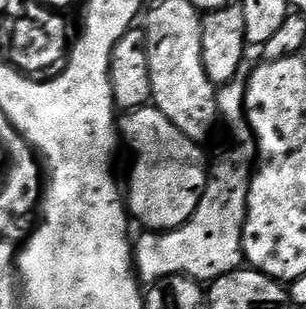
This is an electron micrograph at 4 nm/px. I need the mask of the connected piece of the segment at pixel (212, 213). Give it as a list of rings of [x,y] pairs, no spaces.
[[[246,56],[239,63],[238,72],[232,81],[224,84],[217,94],[218,114],[223,123],[227,123],[233,135],[233,159],[237,163],[236,169],[231,167],[228,171],[212,172],[207,189],[200,199],[199,207],[192,217],[177,230],[167,232],[144,232],[134,244],[134,266],[138,278],[147,285],[157,283],[168,276],[185,274],[200,283],[210,283],[227,272],[238,270],[244,264],[244,251],[242,249],[242,233],[245,228],[246,209],[249,205],[249,180],[252,176],[252,165],[256,160],[257,144],[253,131],[245,117],[246,85],[249,83],[250,74],[254,68],[250,56]]]

